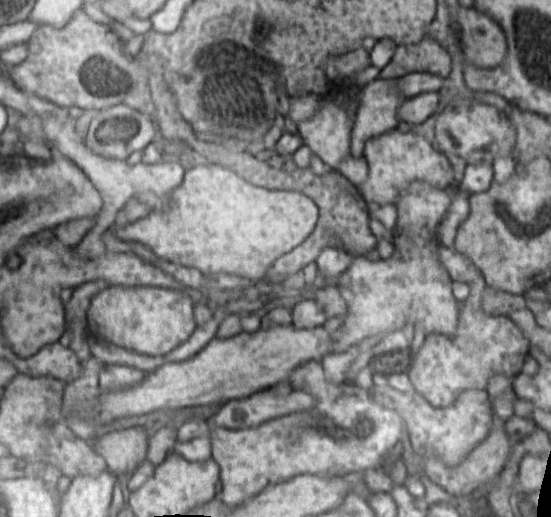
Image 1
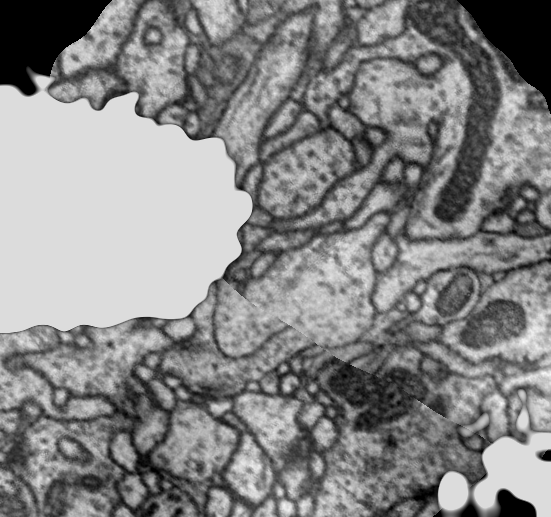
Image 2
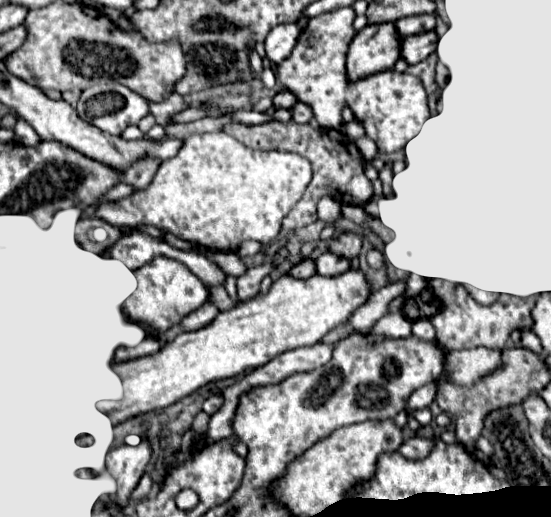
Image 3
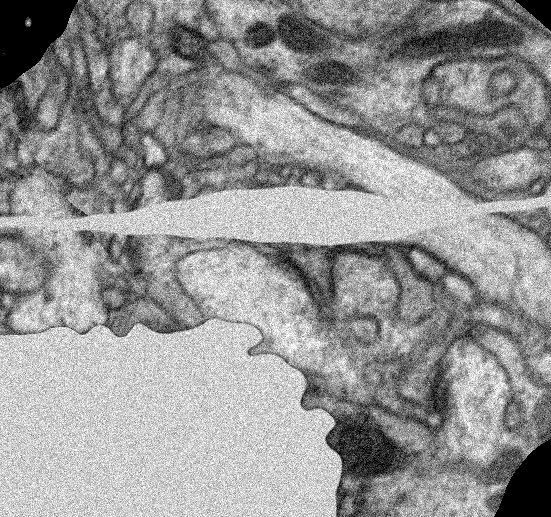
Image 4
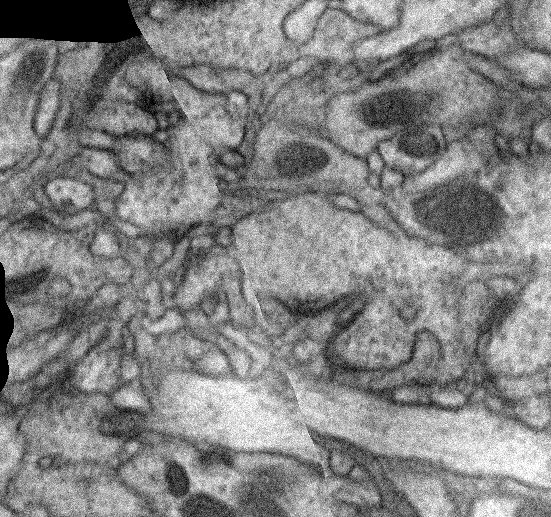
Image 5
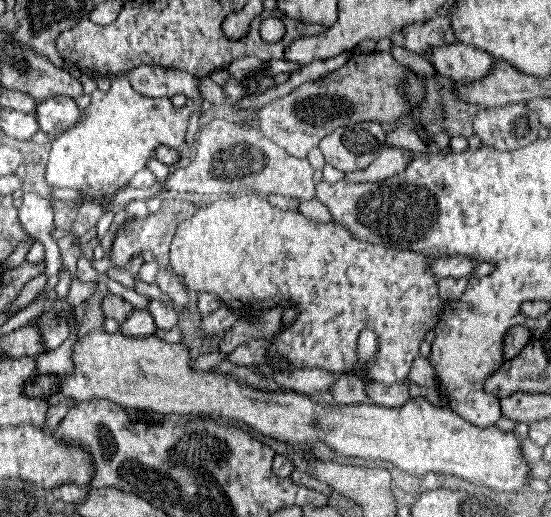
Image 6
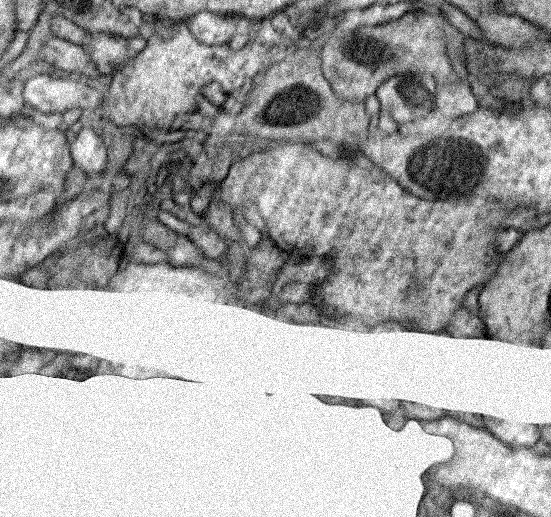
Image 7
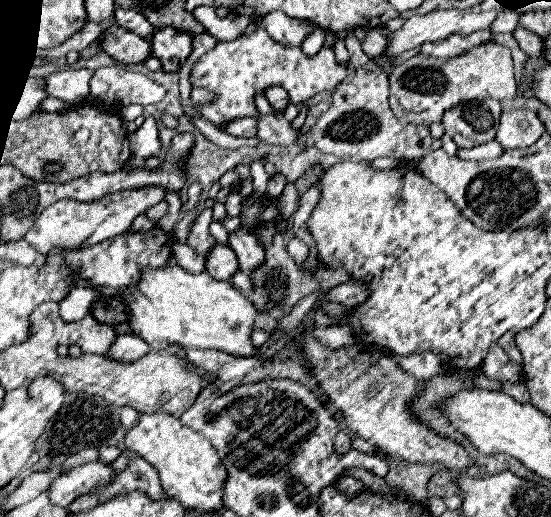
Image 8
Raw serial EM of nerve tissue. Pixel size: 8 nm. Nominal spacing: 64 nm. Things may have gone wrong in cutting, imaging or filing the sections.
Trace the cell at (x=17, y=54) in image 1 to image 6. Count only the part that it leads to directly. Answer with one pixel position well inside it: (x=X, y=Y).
(x=418, y=63)

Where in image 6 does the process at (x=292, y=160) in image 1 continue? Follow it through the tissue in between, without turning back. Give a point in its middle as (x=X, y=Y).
(x=145, y=179)

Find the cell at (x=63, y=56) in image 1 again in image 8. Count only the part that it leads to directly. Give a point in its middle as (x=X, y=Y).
(x=423, y=89)

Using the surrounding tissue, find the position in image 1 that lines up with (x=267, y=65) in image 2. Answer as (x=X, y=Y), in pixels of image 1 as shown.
(x=92, y=422)

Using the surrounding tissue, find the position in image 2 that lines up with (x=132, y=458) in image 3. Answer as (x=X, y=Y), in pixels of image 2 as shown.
(x=219, y=33)

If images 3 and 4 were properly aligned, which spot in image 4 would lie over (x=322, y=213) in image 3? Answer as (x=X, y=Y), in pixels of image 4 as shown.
(x=199, y=185)

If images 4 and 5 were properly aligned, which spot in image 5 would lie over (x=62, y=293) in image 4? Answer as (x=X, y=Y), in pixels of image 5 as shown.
(x=204, y=174)

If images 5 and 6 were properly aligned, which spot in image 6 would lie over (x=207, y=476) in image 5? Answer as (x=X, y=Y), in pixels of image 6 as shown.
(x=137, y=439)

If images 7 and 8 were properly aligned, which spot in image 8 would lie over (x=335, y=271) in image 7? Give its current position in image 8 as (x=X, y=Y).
(x=380, y=292)

